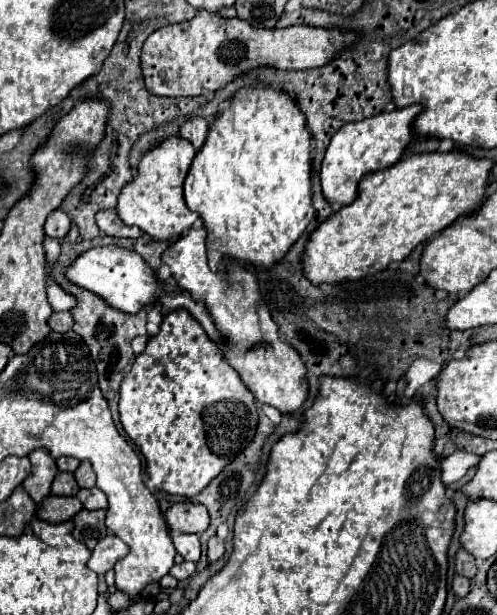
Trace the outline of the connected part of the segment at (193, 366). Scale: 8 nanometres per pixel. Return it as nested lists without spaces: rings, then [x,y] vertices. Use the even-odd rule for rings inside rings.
[[[174,309],[174,311],[170,311],[170,313],[164,315],[160,331],[148,339],[146,349],[134,359],[134,365],[132,365],[130,373],[122,379],[122,385],[120,385],[120,421],[122,421],[124,431],[128,433],[128,437],[134,441],[134,445],[140,447],[142,455],[146,457],[146,473],[148,473],[152,485],[156,489],[162,489],[162,491],[172,493],[172,495],[194,497],[252,441],[252,437],[256,433],[256,425],[258,425],[258,411],[256,411],[256,405],[254,405],[252,391],[244,385],[244,381],[240,379],[240,375],[232,367],[228,367],[228,363],[224,363],[224,359],[220,355],[220,349],[216,347],[216,343],[212,343],[212,339],[206,335],[206,331],[202,329],[202,325],[186,309]],[[202,417],[208,417],[208,433],[204,429]]]

